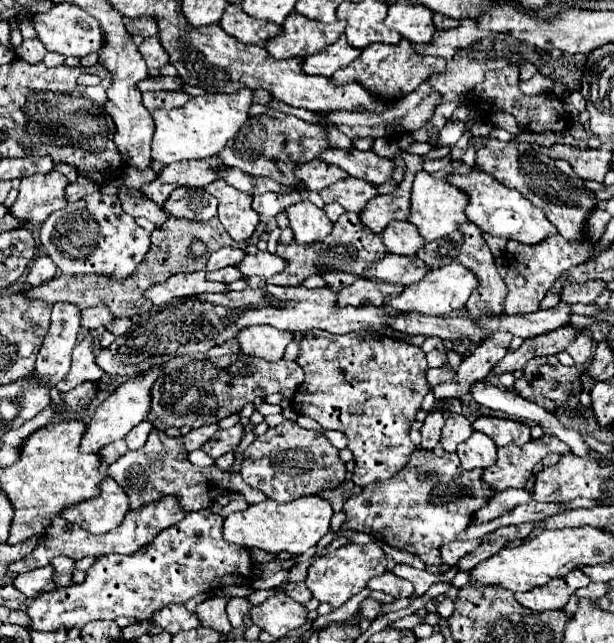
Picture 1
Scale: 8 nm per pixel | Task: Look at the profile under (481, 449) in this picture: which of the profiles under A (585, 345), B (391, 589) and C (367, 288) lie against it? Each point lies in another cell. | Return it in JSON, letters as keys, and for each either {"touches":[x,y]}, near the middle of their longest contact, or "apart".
{"A":"apart","B":"apart","C":"apart"}

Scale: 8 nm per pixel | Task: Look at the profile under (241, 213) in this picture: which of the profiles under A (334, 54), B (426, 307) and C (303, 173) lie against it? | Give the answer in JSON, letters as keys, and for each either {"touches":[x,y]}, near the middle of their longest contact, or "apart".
{"A":"apart","B":"apart","C":"apart"}

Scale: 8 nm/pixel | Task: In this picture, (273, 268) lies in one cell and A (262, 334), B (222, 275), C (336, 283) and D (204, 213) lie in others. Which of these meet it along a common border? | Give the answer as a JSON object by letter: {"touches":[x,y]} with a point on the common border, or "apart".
{"A":"apart","B":{"touches":[240,270]},"C":"apart","D":"apart"}

